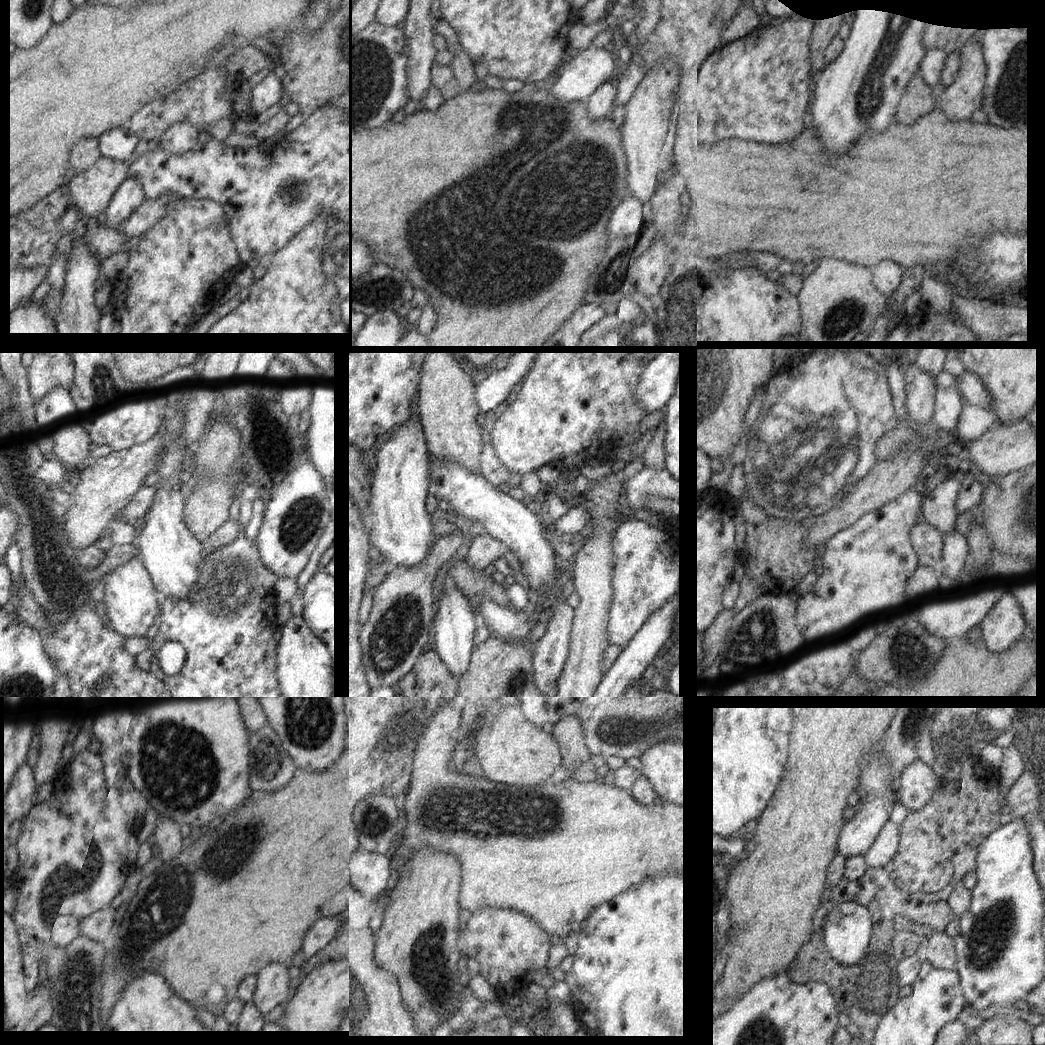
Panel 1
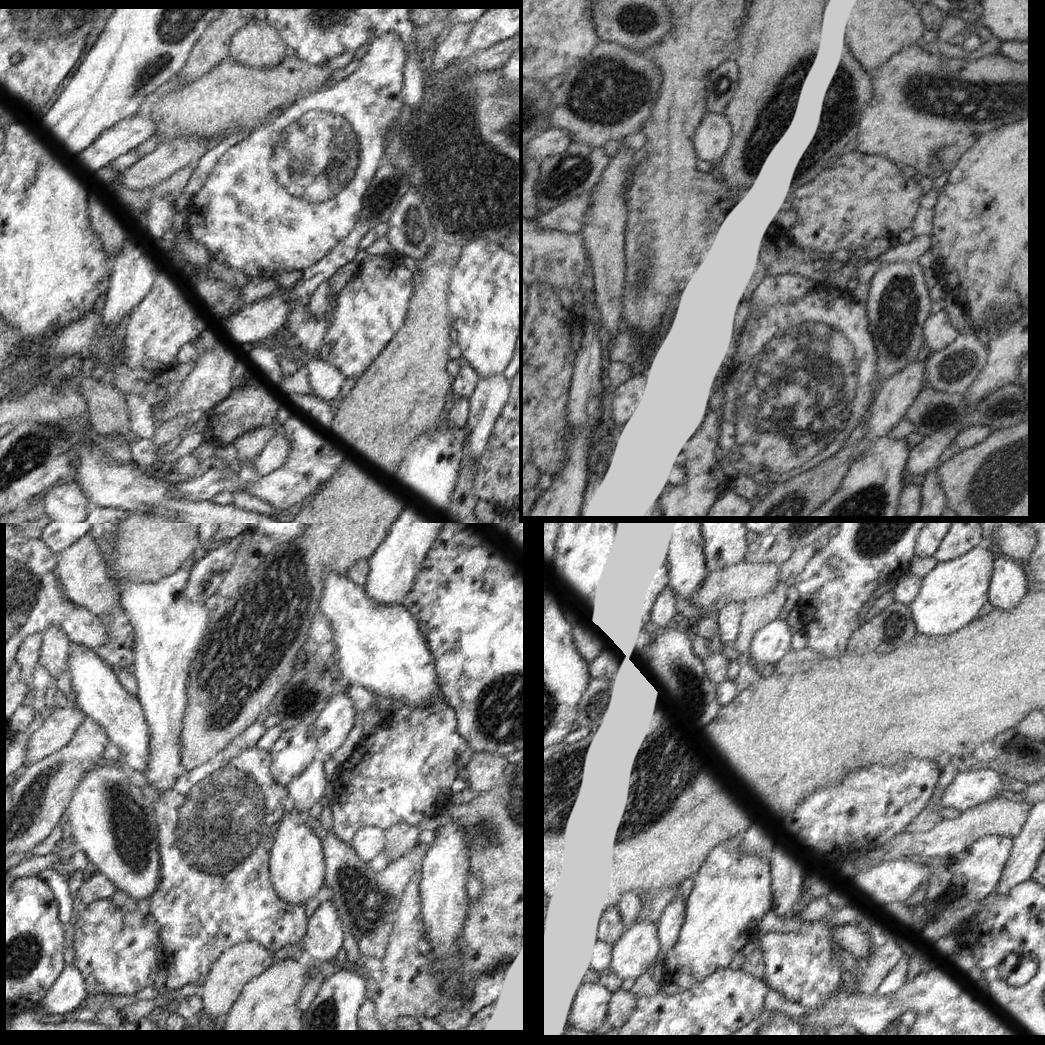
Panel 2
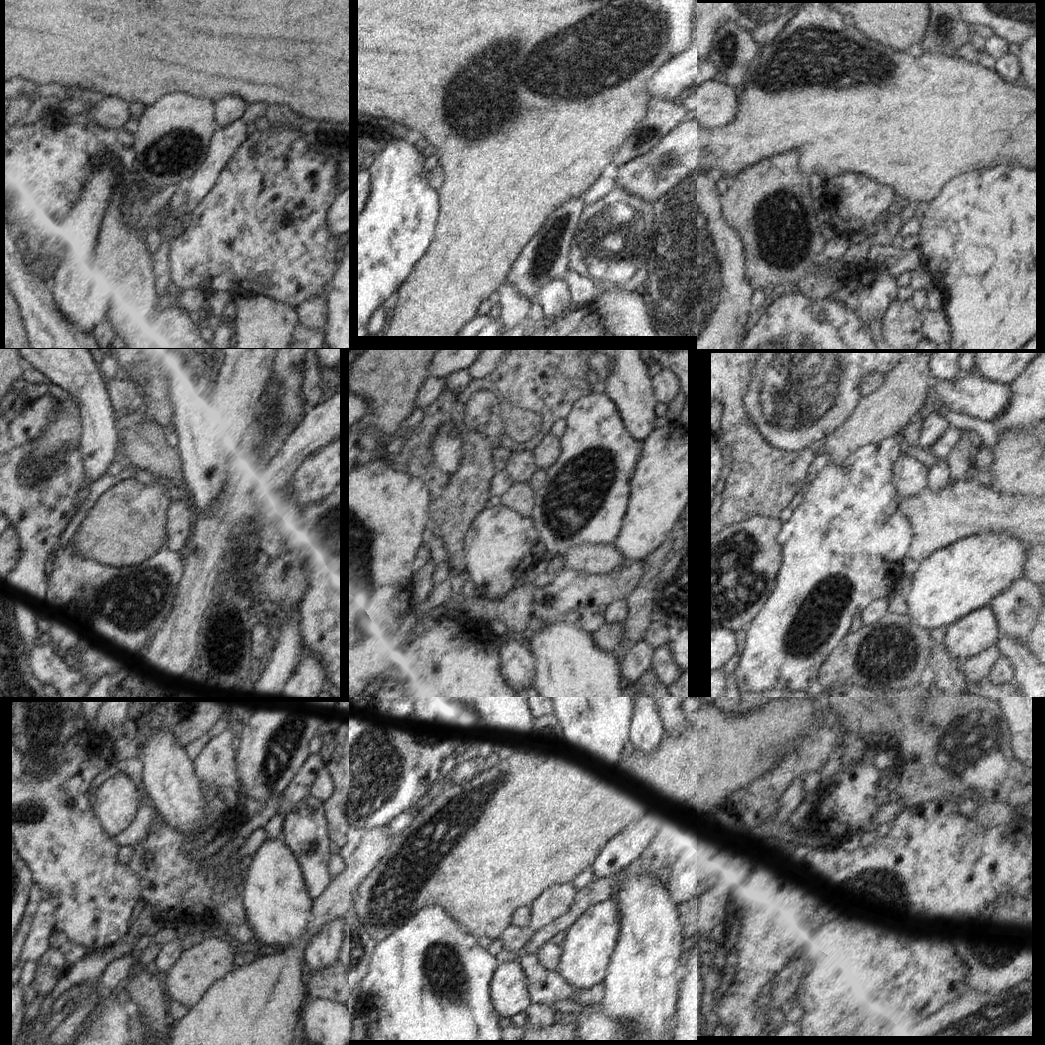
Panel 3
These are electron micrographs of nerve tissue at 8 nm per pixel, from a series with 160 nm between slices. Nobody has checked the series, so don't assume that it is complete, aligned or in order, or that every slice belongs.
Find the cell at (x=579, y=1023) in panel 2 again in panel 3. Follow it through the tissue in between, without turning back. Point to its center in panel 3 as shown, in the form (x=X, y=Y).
(x=510, y=996)

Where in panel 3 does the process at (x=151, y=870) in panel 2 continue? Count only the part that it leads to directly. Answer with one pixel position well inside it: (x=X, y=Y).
(x=117, y=804)

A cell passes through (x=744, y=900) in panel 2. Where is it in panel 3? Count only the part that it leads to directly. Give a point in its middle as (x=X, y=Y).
(x=590, y=944)

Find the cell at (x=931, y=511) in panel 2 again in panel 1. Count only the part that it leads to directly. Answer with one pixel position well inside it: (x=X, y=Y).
(x=941, y=509)

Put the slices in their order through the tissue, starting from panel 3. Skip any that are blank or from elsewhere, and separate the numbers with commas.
3, 1, 2

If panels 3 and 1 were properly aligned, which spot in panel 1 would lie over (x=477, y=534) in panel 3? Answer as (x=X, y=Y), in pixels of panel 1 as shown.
(x=893, y=1023)

